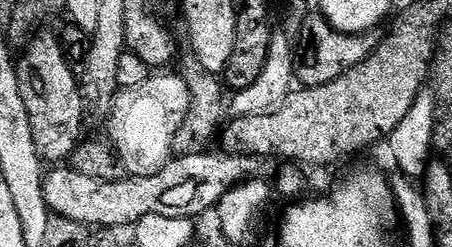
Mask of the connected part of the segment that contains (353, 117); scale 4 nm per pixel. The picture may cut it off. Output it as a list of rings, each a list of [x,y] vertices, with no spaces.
[[[399,17],[390,22],[391,30],[382,34],[379,46],[365,59],[365,63],[357,63],[345,75],[337,75],[333,83],[325,83],[321,87],[292,88],[291,94],[280,103],[271,113],[262,113],[252,117],[232,116],[222,126],[221,141],[223,137],[222,152],[240,153],[250,157],[268,159],[267,157],[284,157],[287,163],[307,165],[335,165],[379,140],[390,138],[391,133],[398,124],[405,119],[418,99],[420,93],[428,84],[430,71],[433,29],[427,26],[427,21],[419,17],[416,21],[406,21]]]

